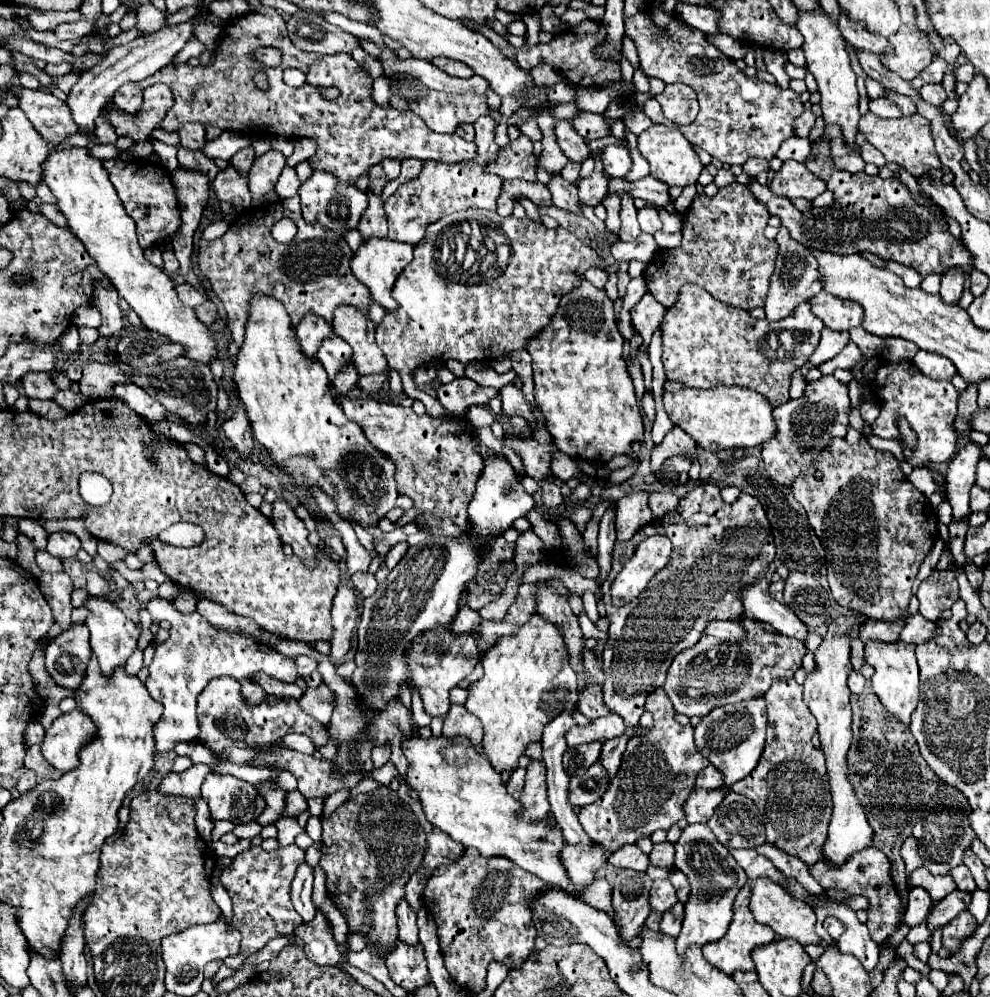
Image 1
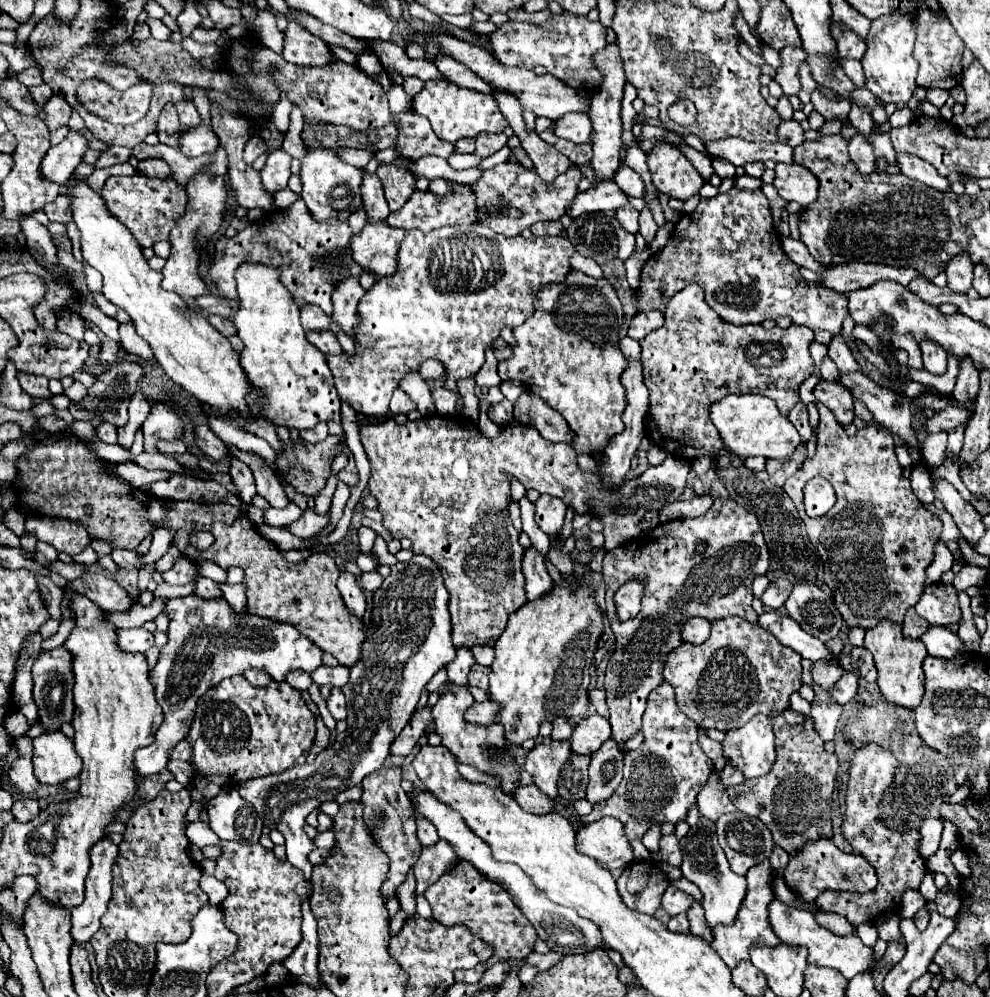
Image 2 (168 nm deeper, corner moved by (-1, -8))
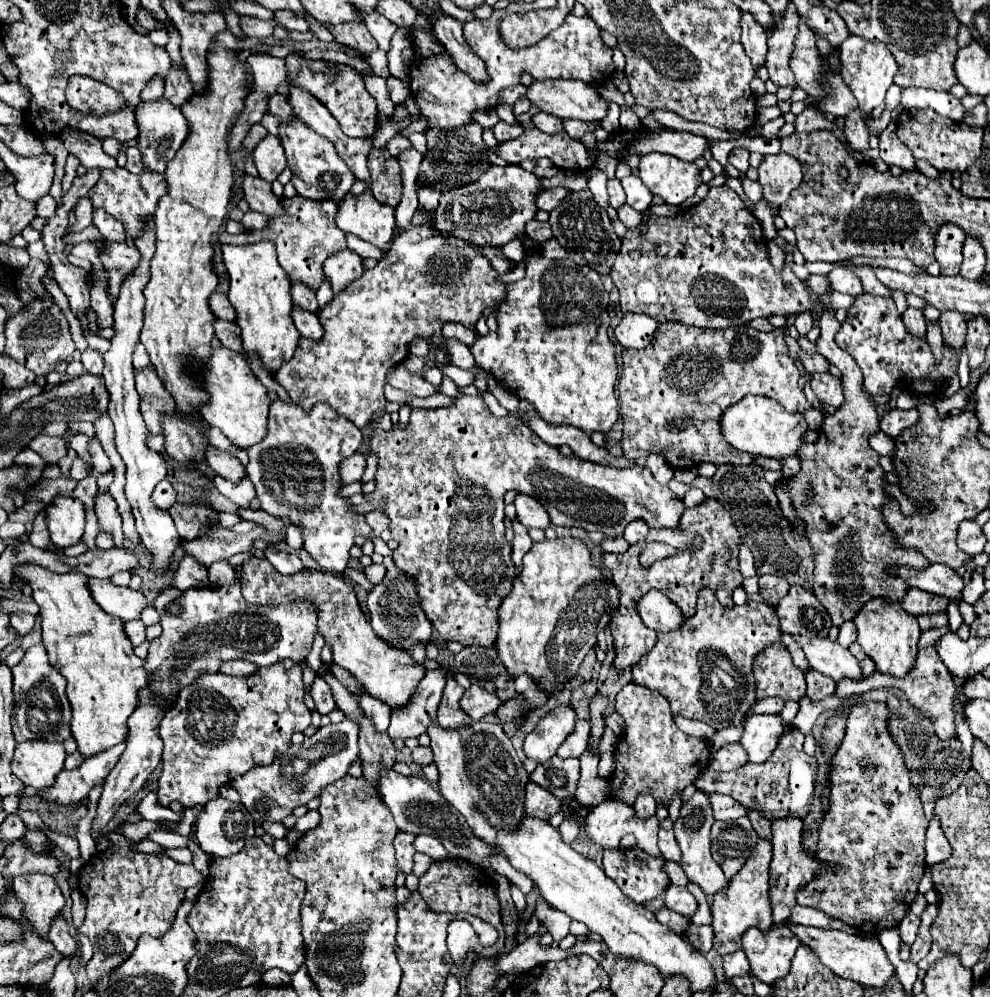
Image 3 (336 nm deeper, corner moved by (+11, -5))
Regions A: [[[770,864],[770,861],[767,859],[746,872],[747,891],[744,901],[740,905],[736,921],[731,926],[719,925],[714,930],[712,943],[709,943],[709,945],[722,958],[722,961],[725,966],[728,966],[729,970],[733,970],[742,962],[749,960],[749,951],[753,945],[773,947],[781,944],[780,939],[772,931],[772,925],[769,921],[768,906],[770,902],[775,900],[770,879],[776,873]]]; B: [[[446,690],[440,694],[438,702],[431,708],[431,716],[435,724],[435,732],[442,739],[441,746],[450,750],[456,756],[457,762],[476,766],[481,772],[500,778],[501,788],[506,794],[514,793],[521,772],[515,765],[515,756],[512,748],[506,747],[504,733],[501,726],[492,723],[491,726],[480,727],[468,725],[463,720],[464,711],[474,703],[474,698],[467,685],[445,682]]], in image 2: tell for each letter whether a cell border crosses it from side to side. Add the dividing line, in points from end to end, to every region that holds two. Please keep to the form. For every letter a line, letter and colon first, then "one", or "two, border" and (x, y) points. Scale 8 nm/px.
A: one
B: one

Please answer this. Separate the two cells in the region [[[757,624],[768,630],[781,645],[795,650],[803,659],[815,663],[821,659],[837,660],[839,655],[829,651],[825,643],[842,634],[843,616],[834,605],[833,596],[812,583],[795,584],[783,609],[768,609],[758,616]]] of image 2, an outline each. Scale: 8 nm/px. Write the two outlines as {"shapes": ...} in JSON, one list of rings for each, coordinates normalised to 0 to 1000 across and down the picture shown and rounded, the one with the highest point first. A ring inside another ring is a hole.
{"shapes":[[[[820,585],[801,587],[792,611],[813,634],[831,645],[851,636],[852,618],[842,607],[841,598]]],[[[776,611],[766,618],[765,626],[776,632],[789,647],[803,652],[811,661],[823,665],[829,661],[845,662],[847,657],[837,653],[833,645],[813,634],[807,624],[799,620],[793,611]]]]}

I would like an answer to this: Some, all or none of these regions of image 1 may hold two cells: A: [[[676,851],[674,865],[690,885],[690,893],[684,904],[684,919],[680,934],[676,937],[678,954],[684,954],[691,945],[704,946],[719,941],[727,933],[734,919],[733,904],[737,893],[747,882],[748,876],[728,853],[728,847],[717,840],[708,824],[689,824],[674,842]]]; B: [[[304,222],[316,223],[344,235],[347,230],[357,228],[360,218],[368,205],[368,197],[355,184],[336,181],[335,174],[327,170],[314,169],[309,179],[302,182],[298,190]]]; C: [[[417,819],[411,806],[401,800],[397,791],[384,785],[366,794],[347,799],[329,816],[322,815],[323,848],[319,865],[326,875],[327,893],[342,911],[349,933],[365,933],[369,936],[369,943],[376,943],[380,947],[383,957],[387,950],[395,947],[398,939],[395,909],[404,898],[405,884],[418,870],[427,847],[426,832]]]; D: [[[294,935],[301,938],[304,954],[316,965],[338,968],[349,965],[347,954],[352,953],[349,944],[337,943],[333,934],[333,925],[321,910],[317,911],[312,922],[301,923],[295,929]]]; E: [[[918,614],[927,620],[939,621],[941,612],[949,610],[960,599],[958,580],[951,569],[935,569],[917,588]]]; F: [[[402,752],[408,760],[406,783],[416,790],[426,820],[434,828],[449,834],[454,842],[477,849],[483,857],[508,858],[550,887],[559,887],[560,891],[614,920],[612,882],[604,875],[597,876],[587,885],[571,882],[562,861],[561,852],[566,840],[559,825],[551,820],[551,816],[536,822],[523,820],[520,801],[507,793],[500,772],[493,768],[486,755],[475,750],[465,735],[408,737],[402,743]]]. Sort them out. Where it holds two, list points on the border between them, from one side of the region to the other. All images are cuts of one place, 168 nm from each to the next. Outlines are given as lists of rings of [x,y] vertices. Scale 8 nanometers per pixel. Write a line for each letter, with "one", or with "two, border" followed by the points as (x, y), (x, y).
A: one
B: one
C: one
D: one
E: one
F: one

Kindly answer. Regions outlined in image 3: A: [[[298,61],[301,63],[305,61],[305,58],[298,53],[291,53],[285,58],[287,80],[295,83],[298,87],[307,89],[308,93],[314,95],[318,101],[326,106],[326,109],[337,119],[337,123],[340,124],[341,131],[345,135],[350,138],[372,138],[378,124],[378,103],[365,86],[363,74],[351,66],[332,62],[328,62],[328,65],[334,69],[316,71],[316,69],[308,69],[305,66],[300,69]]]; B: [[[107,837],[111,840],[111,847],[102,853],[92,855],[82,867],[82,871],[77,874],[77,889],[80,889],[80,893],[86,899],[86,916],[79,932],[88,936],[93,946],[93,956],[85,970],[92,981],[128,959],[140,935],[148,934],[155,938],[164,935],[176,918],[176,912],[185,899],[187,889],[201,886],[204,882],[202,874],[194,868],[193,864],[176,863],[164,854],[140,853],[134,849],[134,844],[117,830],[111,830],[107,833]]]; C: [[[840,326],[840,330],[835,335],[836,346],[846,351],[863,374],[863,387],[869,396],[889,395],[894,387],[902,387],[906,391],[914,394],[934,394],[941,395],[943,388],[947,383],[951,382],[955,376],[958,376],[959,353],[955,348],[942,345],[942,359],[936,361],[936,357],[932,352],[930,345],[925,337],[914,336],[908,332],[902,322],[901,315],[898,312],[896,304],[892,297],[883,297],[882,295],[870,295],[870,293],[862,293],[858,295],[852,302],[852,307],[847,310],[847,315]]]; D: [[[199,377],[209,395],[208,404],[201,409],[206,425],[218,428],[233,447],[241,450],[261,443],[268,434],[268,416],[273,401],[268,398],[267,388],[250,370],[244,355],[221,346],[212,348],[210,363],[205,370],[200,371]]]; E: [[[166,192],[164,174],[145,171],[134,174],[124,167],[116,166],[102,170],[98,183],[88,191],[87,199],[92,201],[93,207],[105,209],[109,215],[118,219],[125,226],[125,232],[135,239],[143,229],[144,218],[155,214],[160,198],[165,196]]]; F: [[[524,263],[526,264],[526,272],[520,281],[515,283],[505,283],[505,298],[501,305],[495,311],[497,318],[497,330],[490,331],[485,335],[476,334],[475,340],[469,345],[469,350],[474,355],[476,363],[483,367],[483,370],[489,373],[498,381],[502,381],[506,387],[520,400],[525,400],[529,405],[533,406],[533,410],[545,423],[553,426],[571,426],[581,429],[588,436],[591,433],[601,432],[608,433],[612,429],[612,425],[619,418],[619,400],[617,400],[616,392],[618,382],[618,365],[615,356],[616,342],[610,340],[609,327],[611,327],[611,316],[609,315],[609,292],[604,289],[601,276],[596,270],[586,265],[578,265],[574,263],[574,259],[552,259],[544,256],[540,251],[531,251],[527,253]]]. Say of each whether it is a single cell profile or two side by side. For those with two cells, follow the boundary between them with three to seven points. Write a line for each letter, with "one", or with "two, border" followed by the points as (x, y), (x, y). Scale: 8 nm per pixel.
A: one
B: one
C: one
D: one
E: one
F: one

